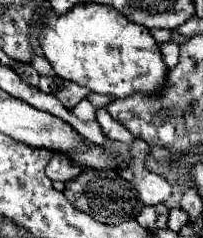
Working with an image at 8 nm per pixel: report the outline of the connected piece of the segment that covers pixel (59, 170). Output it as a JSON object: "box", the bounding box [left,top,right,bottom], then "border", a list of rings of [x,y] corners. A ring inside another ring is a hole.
{"box":[46,154,84,182],"border":[[[52,154],[48,166],[46,166],[46,176],[50,180],[60,180],[60,182],[68,182],[74,176],[78,176],[84,168],[74,168],[74,164],[70,164],[70,160],[66,160],[66,156],[58,156]]]}

